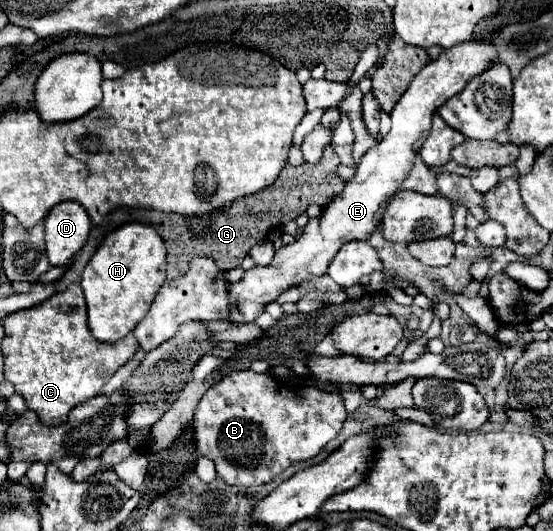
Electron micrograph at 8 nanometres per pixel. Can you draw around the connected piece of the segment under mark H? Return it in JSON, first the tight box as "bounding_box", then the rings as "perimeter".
{"bounding_box":[81,222,165,342],"perimeter":[[[129,222],[113,230],[87,262],[81,288],[87,300],[89,330],[99,342],[125,338],[149,312],[157,290],[165,282],[165,242],[155,228]]]}

